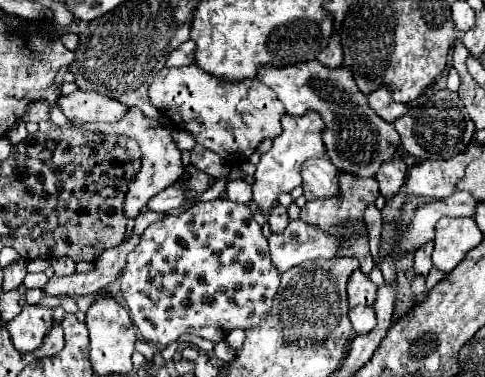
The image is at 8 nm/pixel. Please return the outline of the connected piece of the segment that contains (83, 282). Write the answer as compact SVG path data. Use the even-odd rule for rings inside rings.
M131 233L127 239L123 239L121 245L103 251L101 257L93 263L93 269L87 273L73 273L69 277L51 277L49 283L45 285L47 295L59 295L59 293L93 295L105 289L123 271L125 257L133 249L133 241L139 241L137 233Z

